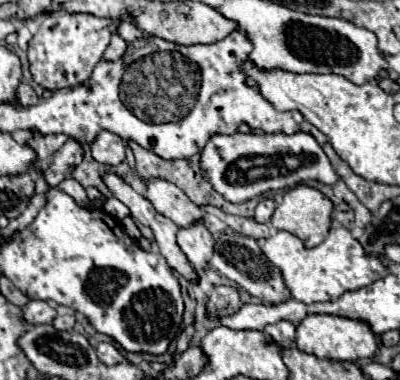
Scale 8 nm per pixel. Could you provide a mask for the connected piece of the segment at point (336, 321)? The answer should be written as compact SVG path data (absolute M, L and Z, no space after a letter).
M330 314L306 316L296 328L296 344L298 344L298 350L306 354L314 354L316 358L330 358L330 360L342 360L342 362L372 358L378 350L376 336L366 322L342 318L342 316L330 316Z

